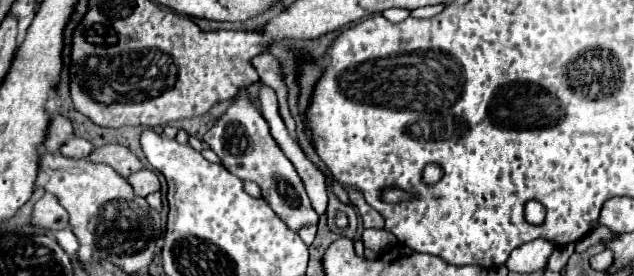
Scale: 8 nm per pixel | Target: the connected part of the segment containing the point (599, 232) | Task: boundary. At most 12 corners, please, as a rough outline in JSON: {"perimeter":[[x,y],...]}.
{"perimeter":[[594,227],[576,251],[586,251],[600,241],[612,239],[612,231],[606,227]]}

